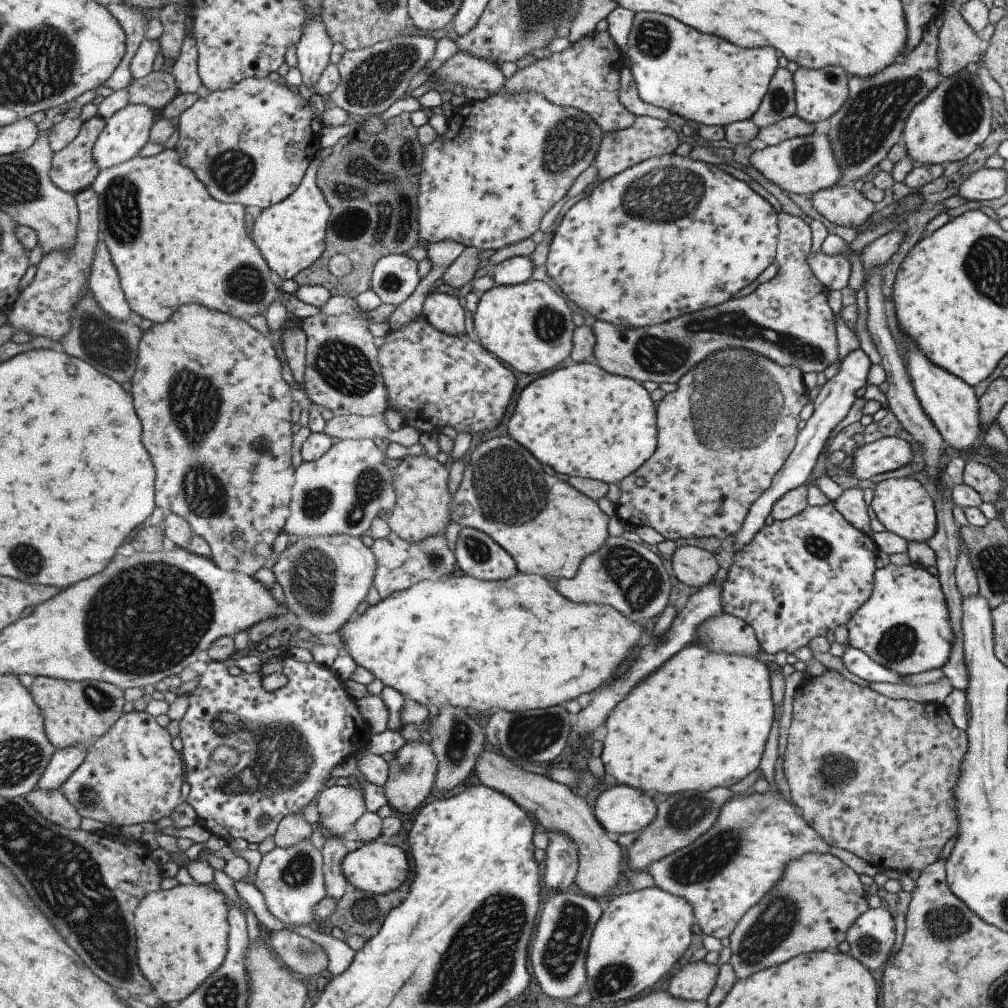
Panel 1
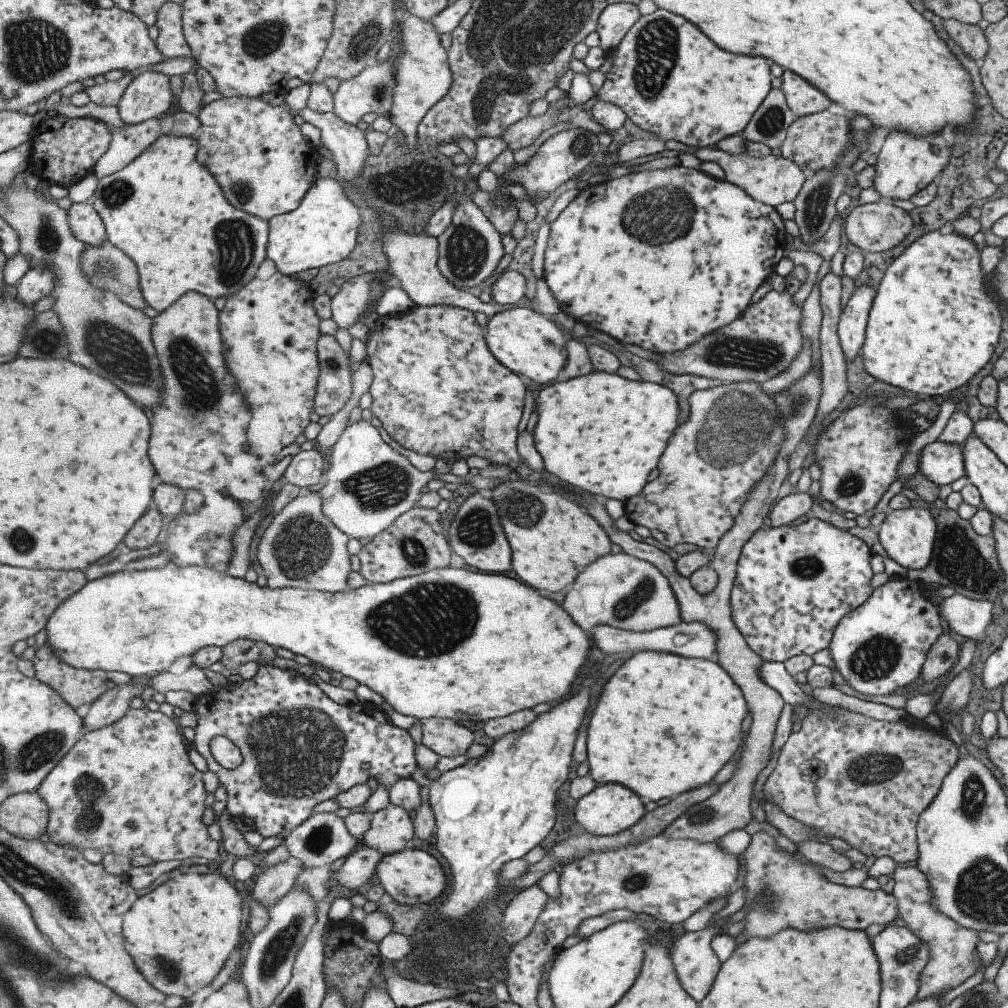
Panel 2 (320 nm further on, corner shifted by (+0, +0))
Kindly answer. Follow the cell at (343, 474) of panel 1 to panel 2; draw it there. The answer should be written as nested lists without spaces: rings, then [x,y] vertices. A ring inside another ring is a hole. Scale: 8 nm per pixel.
[[[356,414],[352,418],[328,451],[322,476],[323,486],[317,492],[322,498],[322,513],[325,518],[349,538],[363,542],[372,539],[377,533],[385,530],[400,514],[416,506],[421,488],[428,483],[431,472],[422,473],[415,469],[404,455],[393,450],[381,439],[377,429],[369,422]]]

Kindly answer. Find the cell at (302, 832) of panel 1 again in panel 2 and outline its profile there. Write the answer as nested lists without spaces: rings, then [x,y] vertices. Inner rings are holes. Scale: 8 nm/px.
[[[290,857],[267,869],[259,869],[257,880],[251,890],[252,900],[269,909],[291,890],[294,878],[303,866],[299,860]]]

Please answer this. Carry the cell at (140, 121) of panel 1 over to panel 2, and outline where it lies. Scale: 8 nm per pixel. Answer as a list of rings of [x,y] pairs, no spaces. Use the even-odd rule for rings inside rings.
[[[147,68],[129,81],[116,107],[125,124],[137,125],[167,112],[172,100],[169,76]]]

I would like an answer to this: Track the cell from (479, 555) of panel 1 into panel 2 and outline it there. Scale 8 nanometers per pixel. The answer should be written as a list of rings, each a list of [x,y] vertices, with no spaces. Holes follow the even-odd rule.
[[[477,491],[465,498],[453,515],[447,530],[450,550],[479,572],[508,574],[511,568],[511,553],[508,540],[500,523],[497,507],[490,498],[483,498]]]

